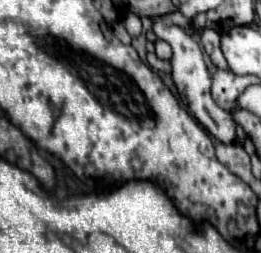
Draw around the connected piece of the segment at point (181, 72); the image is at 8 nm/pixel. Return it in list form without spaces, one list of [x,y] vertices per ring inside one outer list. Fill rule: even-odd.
[[[152,18],[154,22],[154,34],[160,38],[160,40],[166,40],[170,46],[172,46],[172,80],[176,84],[178,96],[182,101],[182,104],[188,108],[188,112],[214,136],[218,138],[220,142],[224,144],[232,144],[234,142],[234,134],[236,134],[236,124],[232,120],[232,114],[222,110],[210,96],[210,72],[206,68],[206,62],[204,62],[204,54],[202,54],[202,48],[198,46],[196,40],[192,40],[192,36],[188,36],[182,28],[174,26],[174,24],[168,24],[164,18]]]

